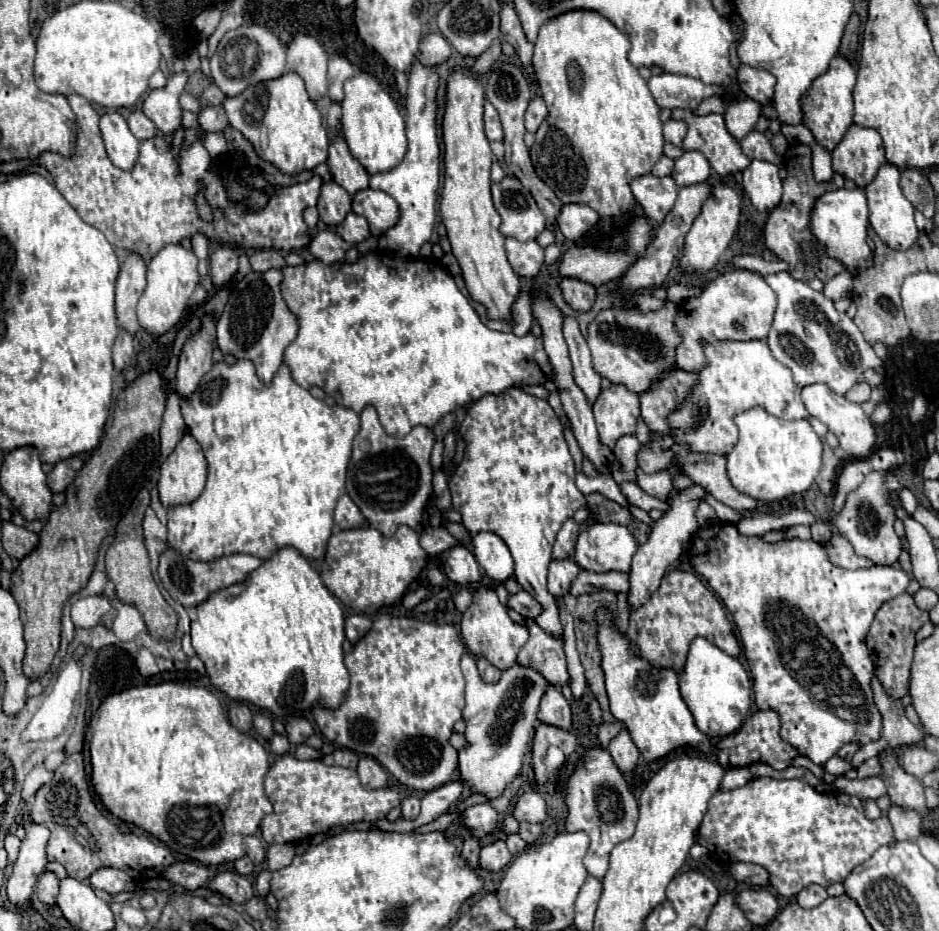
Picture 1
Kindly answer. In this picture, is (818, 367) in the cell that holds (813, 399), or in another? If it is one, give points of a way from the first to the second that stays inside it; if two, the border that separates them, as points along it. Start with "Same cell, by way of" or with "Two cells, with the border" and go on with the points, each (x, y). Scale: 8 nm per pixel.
Two cells, with the border (800, 387), (823, 383), (827, 384), (833, 392), (845, 395)

